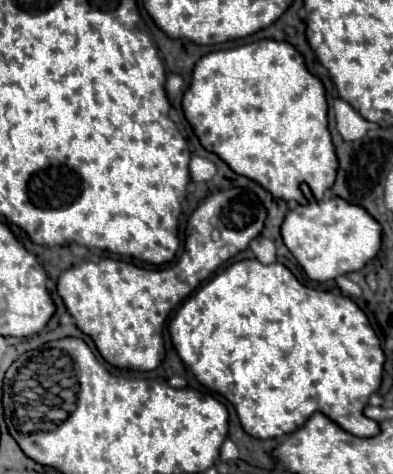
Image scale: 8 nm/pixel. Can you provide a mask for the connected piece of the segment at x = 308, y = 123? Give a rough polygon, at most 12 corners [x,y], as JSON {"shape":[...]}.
{"shape":[[287,41],[201,57],[201,145],[285,201],[337,155],[323,83]]}

